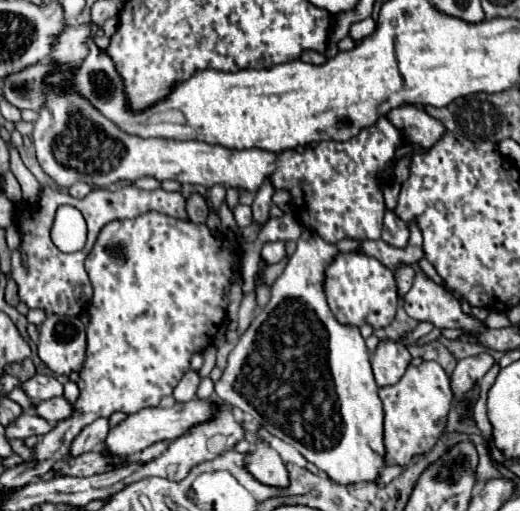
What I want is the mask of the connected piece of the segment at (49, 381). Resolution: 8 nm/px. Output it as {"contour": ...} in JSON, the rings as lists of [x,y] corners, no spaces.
{"contour":[[[35,374],[33,378],[19,382],[19,386],[33,402],[63,396],[63,386],[57,382],[57,378],[47,376],[47,374]]]}

